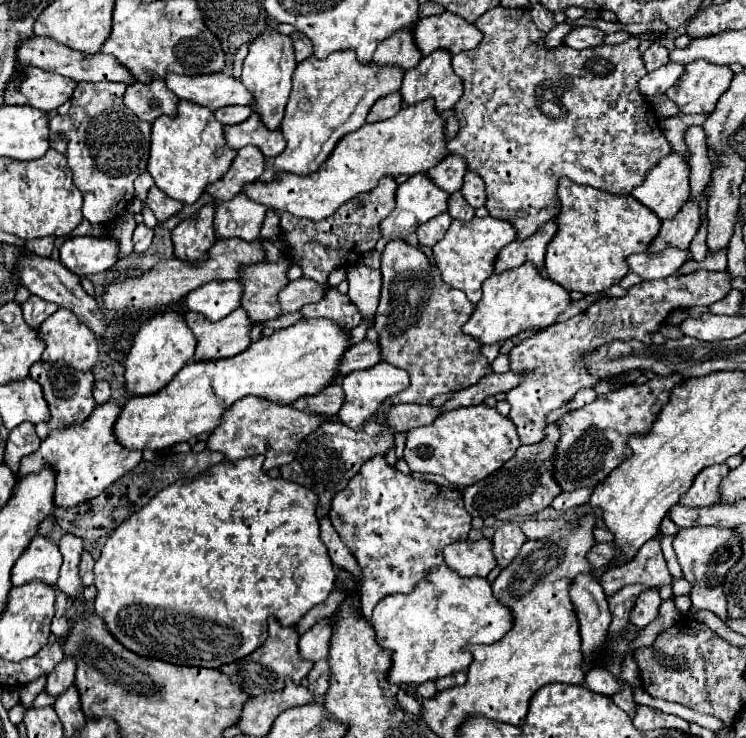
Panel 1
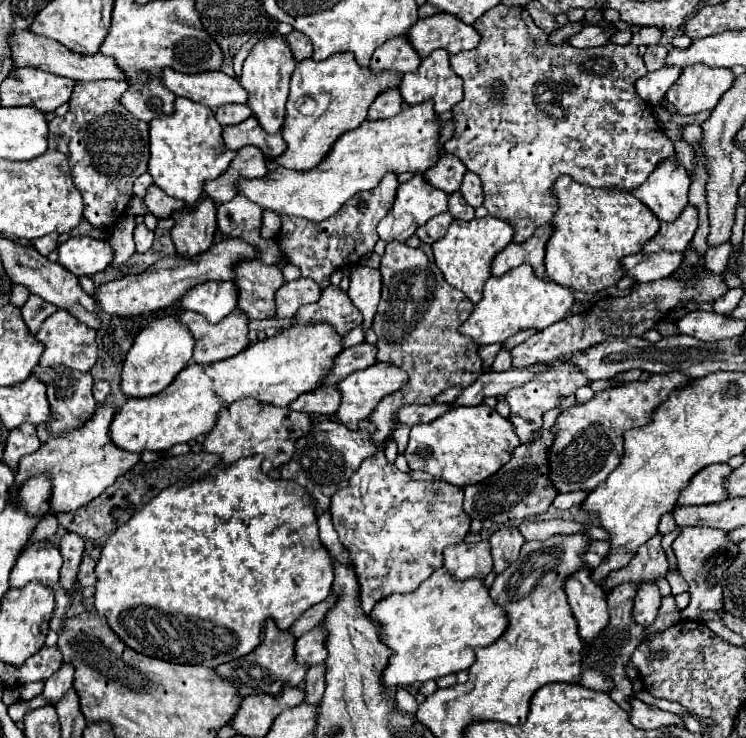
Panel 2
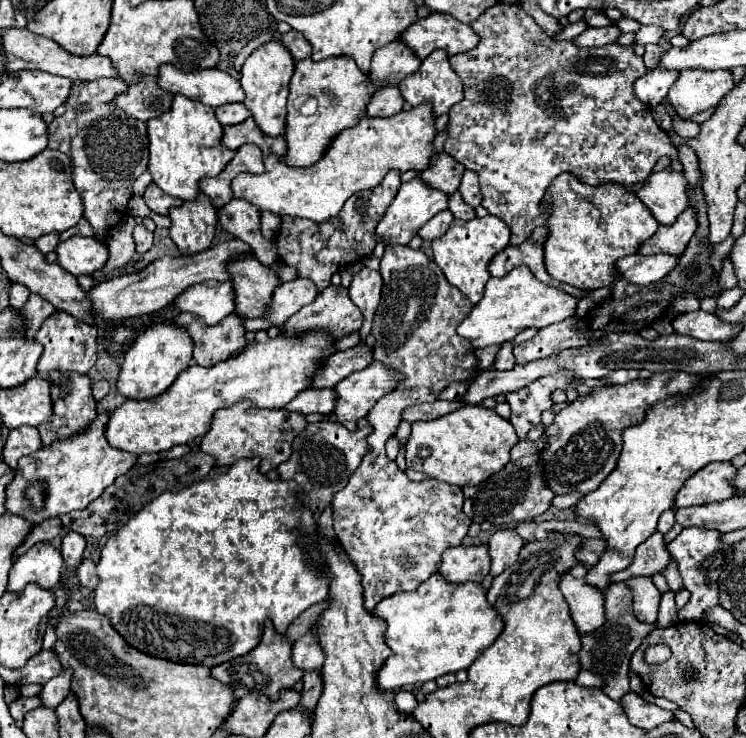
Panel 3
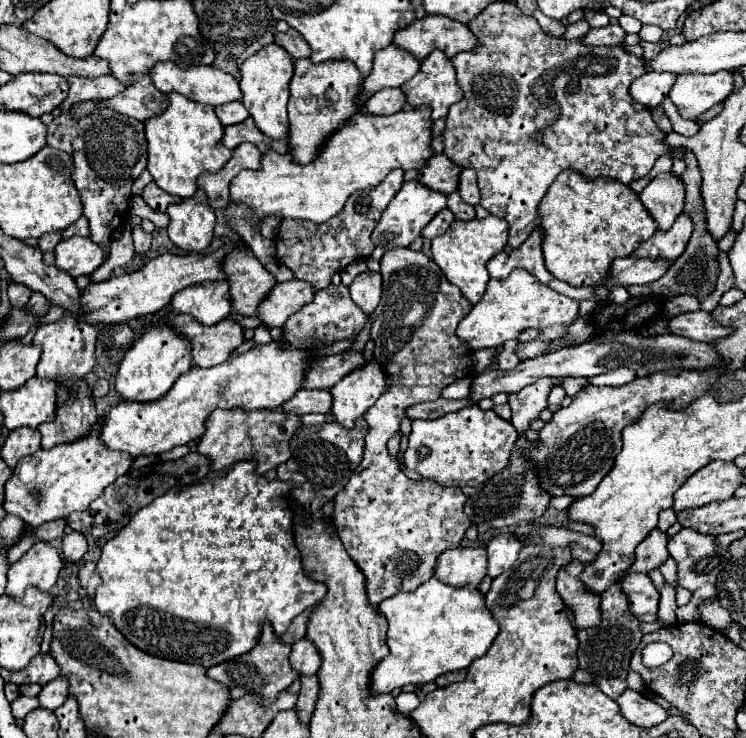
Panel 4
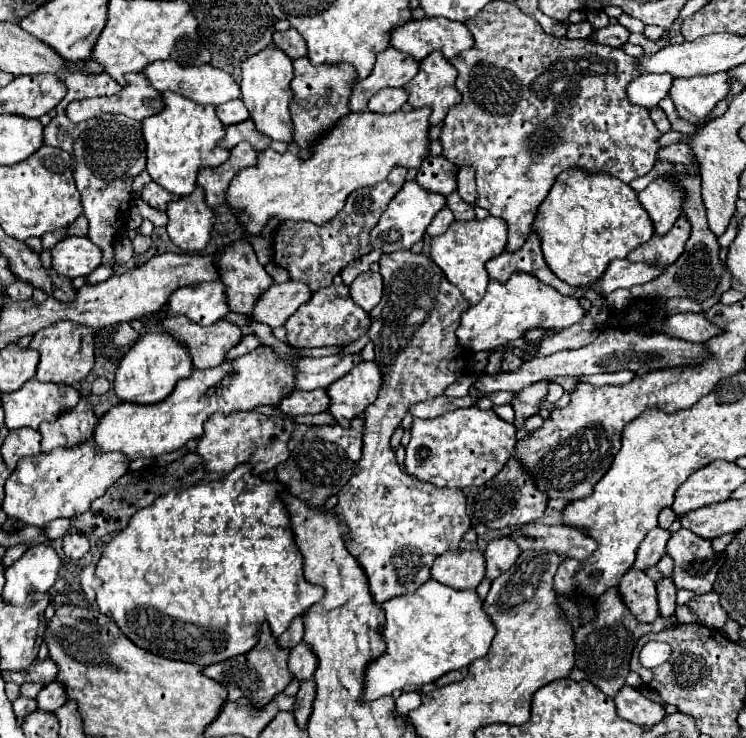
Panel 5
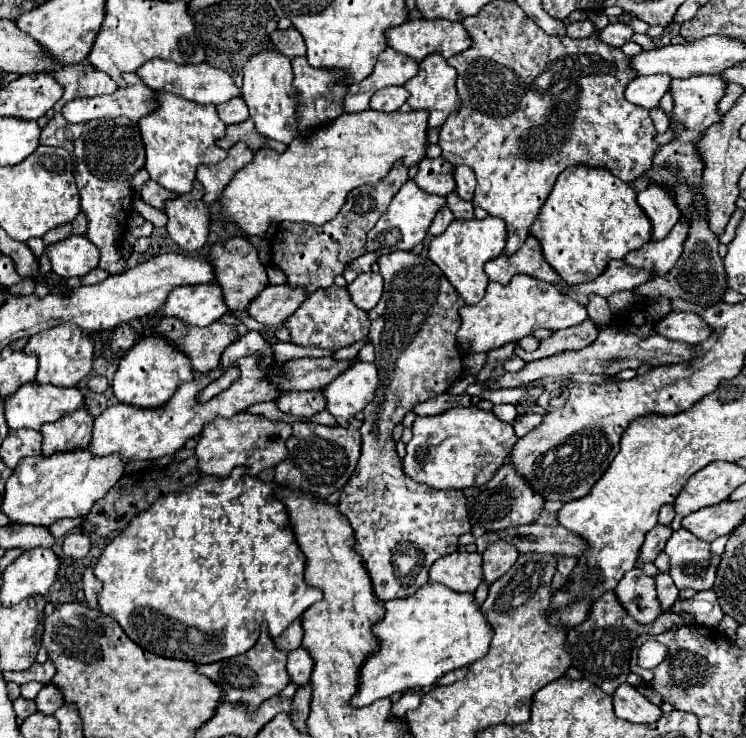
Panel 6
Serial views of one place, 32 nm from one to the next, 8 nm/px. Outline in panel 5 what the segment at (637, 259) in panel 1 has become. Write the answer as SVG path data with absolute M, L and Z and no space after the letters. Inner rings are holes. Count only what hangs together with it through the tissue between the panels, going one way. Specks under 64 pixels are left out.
M628 258L624 260L614 260L606 274L590 284L590 288L602 292L602 294L610 294L616 288L630 288L636 284L646 284L650 280L656 280L664 270L656 264L632 264Z

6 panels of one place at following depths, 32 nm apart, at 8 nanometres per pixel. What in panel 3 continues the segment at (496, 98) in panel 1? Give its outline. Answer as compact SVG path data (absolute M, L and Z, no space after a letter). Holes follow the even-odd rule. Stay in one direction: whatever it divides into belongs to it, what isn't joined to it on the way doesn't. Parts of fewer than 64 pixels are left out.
M504 2L488 8L488 12L480 14L470 26L480 36L478 46L470 52L450 56L452 70L456 70L464 82L464 100L450 108L450 136L444 144L444 152L478 174L484 194L482 206L492 216L512 226L510 244L520 246L536 226L548 220L542 200L552 180L562 172L570 172L590 186L612 182L630 188L644 182L662 156L671 158L675 171L683 171L668 134L660 130L652 118L652 110L636 100L632 92L632 84L648 72L642 58L636 56L634 46L658 42L664 30L642 26L630 46L576 48L570 40L552 40L518 4L510 6Z

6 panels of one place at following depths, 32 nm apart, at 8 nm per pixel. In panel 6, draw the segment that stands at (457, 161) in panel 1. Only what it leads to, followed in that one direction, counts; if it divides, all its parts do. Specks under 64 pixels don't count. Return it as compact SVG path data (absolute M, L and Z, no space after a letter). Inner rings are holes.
M424 158L418 166L414 182L430 194L446 196L456 188L454 166L444 158Z

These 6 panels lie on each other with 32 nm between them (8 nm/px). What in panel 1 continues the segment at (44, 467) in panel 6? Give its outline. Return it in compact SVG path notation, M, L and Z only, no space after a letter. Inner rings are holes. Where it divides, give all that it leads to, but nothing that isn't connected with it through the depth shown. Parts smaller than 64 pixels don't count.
M110 400L102 406L96 406L84 424L72 424L72 428L60 428L60 432L52 432L52 436L48 436L48 440L44 440L32 456L22 460L18 476L26 476L28 472L36 472L50 464L56 472L56 506L74 508L98 496L104 492L104 488L136 468L136 464L142 460L140 450L124 450L124 446L116 444L116 436L112 436L112 422L116 422L116 416L120 416L120 408L122 404Z

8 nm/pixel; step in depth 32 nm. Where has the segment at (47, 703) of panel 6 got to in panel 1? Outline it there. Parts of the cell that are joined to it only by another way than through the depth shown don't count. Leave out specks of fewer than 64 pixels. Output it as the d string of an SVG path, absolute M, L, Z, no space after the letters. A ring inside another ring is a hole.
M66 656L60 664L56 664L56 668L50 672L48 676L48 684L46 684L46 692L52 694L54 698L58 698L64 690L68 690L74 684L74 674L76 674L76 660Z

